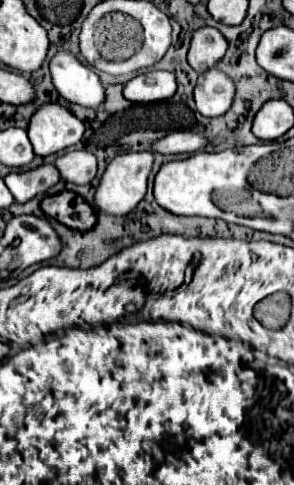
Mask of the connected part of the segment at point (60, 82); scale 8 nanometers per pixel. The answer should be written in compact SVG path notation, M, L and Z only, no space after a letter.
M58 51L50 59L50 73L56 91L72 103L98 107L104 101L104 87L98 75L82 65L70 51Z

